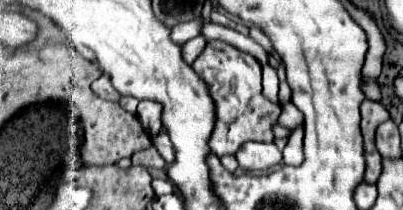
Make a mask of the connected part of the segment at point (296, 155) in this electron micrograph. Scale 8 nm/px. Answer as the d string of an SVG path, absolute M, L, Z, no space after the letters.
M303 124L292 131L286 147L284 147L284 163L286 165L300 165L304 161L303 153L303 138L304 138L304 127Z

